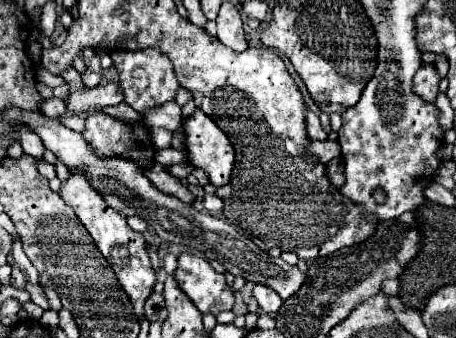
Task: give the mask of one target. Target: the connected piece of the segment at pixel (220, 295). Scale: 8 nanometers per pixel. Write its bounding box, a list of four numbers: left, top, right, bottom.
[175,253,233,315]

